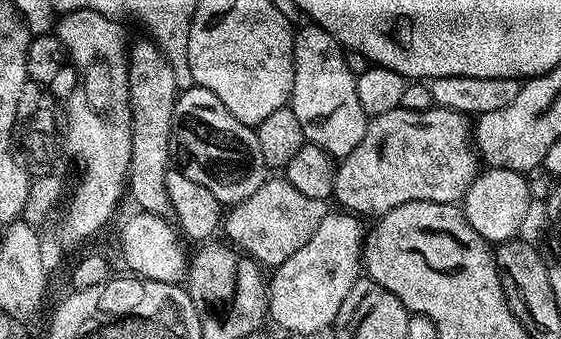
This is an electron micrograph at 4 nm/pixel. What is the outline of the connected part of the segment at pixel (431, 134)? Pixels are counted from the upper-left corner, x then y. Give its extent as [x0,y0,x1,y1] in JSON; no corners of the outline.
[332,105,482,216]

